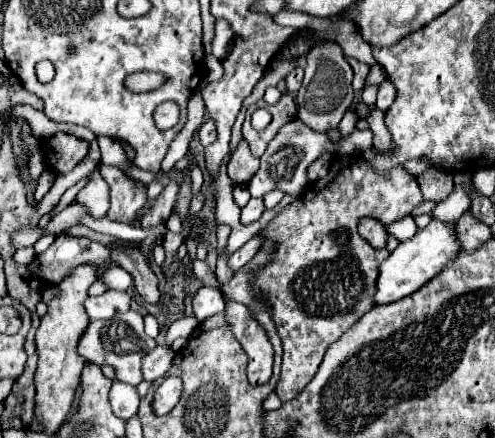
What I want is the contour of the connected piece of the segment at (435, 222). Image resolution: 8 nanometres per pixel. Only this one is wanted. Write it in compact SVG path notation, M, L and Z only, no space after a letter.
M432 218L432 222L426 228L418 230L414 238L400 242L398 248L382 262L380 276L378 276L376 304L390 304L420 290L426 282L438 276L452 260L456 260L460 248L462 244L458 238L456 222L444 222L444 220Z

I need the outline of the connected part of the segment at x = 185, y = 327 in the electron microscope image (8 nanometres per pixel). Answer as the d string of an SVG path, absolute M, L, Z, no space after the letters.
M184 316L184 318L176 320L176 322L168 328L168 332L166 332L164 346L166 346L166 348L172 348L172 342L174 342L178 336L188 338L196 326L198 326L198 320L196 320L194 316Z

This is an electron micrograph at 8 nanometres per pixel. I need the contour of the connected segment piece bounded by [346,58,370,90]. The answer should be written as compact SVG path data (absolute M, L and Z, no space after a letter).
M346 58L348 60L348 64L352 66L352 70L354 70L354 90L362 90L364 88L364 84L366 84L366 76L368 76L368 70L370 70L370 66L366 66L366 64L362 64L362 62L358 62L356 58Z

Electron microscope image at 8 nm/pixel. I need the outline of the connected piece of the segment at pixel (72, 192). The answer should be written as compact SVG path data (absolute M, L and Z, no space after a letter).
M86 176L86 178L83 178L82 180L80 180L80 182L66 190L58 204L49 212L50 216L51 217L55 216L59 212L61 212L64 208L69 206L72 202L74 202L76 195L87 184L87 182L88 176Z

